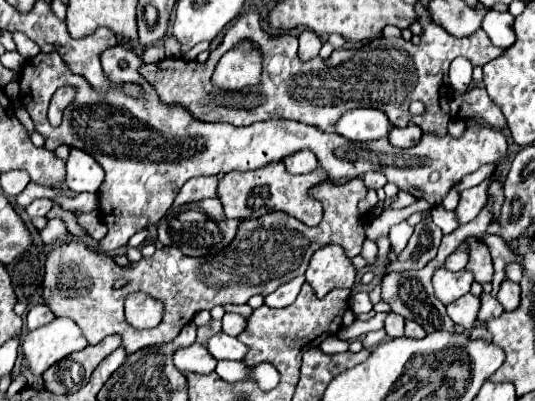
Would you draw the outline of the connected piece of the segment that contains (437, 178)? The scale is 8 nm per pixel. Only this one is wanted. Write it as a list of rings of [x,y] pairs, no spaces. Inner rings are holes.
[[[114,46],[106,52],[102,52],[102,70],[106,72],[106,78],[110,80],[110,88],[106,92],[98,92],[96,88],[92,88],[82,76],[72,74],[68,70],[68,66],[62,62],[60,54],[56,50],[44,54],[40,52],[34,58],[28,58],[20,70],[20,98],[34,122],[36,132],[40,132],[46,140],[44,148],[46,150],[56,150],[60,144],[68,144],[74,148],[80,148],[84,152],[88,152],[90,156],[94,156],[94,160],[104,168],[104,182],[100,188],[100,214],[108,226],[108,234],[104,236],[104,240],[100,240],[100,250],[110,254],[116,248],[122,248],[128,244],[130,236],[142,228],[148,228],[150,224],[158,224],[160,218],[168,212],[168,208],[174,202],[174,196],[178,194],[178,190],[184,186],[184,182],[188,182],[192,176],[212,176],[218,172],[232,172],[232,170],[256,170],[264,164],[270,162],[278,162],[302,148],[310,148],[316,156],[320,166],[332,176],[332,178],[342,178],[342,176],[362,176],[364,172],[356,172],[356,170],[380,170],[386,174],[388,182],[396,184],[398,190],[408,192],[416,198],[424,198],[430,205],[440,205],[443,198],[449,193],[450,188],[462,180],[462,176],[478,170],[482,164],[486,162],[498,162],[506,156],[506,136],[490,126],[466,126],[464,134],[460,138],[452,138],[452,136],[434,136],[434,134],[422,134],[420,142],[412,148],[396,148],[392,146],[386,138],[382,140],[374,140],[370,144],[354,144],[352,140],[346,140],[342,136],[336,136],[334,132],[320,132],[314,126],[306,126],[300,122],[288,122],[288,120],[268,120],[268,122],[260,122],[260,124],[252,124],[248,128],[236,128],[232,124],[208,124],[208,122],[196,122],[184,108],[178,106],[164,106],[154,88],[142,82],[142,76],[138,74],[138,68],[142,66],[140,56],[136,56],[134,52],[122,48],[122,46]],[[124,84],[138,84],[142,88],[140,96],[132,96],[126,94],[122,90]],[[60,86],[72,86],[76,88],[76,96],[72,100],[72,104],[64,110],[62,122],[58,128],[52,128],[48,118],[46,118],[46,110],[50,104],[52,94],[56,92],[56,88]]]

